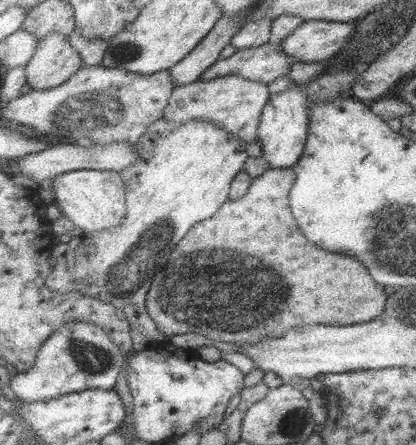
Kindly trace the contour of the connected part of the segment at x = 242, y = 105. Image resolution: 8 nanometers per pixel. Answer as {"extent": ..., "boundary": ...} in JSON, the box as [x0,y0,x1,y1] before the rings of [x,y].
{"extent":[160,76,270,143],"boundary":[[[239,76],[216,77],[211,81],[196,81],[174,87],[160,118],[177,124],[188,120],[212,122],[250,143],[257,139],[259,117],[270,96],[267,85],[256,81],[244,80]]]}

